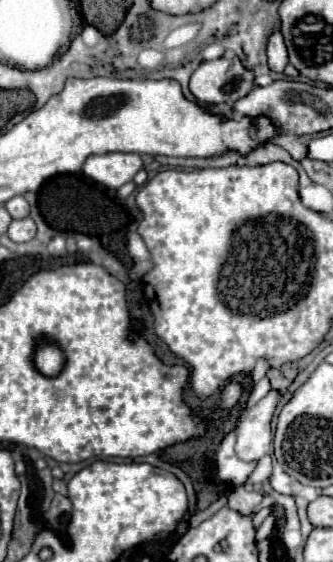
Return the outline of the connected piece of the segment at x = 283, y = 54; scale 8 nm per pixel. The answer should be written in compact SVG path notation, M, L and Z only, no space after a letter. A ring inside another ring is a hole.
M279 28L273 32L273 36L269 38L269 46L267 46L267 58L269 58L269 68L273 72L283 72L285 66L289 64L287 62L287 48L285 48L285 42L281 38L281 32Z

